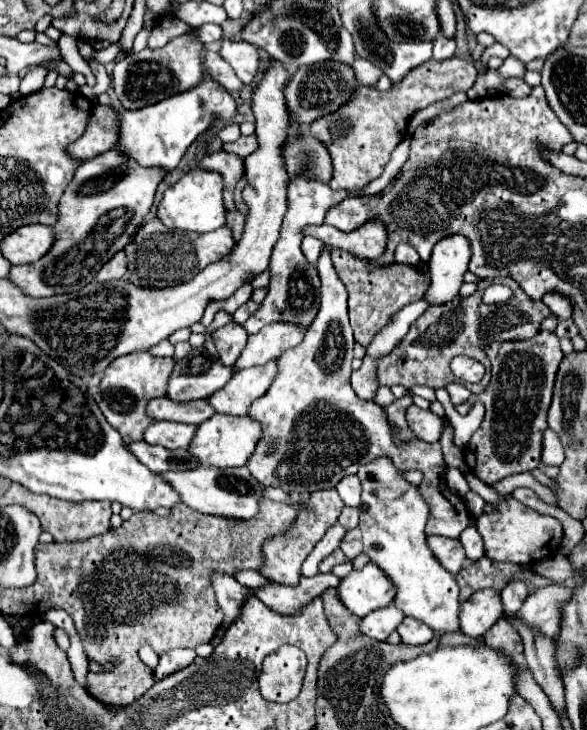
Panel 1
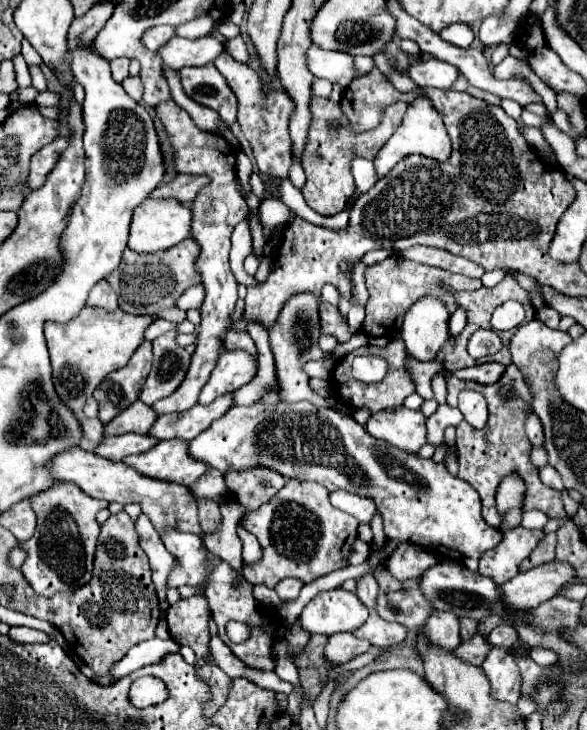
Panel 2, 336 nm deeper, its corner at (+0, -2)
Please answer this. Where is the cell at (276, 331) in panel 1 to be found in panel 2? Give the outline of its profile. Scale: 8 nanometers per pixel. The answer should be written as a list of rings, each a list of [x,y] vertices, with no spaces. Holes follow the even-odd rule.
[[[244,350],[224,352],[220,356],[208,384],[202,388],[198,402],[210,404],[222,394],[236,392],[240,386],[254,380],[256,372],[258,372],[258,360],[250,352],[244,352]]]

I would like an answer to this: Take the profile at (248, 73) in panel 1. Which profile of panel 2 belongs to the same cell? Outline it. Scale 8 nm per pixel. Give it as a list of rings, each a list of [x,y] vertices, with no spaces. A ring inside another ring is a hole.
[[[176,36],[168,44],[164,44],[158,54],[162,56],[164,64],[180,70],[184,66],[206,66],[208,62],[214,62],[224,50],[224,44],[214,36],[204,36],[196,40]]]

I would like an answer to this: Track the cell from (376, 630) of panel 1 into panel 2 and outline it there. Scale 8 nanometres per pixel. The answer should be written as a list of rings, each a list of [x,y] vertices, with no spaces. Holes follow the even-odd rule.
[[[338,632],[336,636],[332,636],[328,640],[324,656],[334,664],[344,664],[344,662],[368,652],[368,648],[370,648],[368,640],[356,638],[352,632]]]

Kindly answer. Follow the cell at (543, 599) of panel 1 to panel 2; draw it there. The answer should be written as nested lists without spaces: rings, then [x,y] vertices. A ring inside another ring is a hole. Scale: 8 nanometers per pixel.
[[[492,648],[488,654],[488,660],[482,664],[490,686],[492,686],[492,696],[498,700],[508,700],[510,704],[516,704],[520,698],[520,674],[516,668],[516,660],[512,650],[508,648]]]

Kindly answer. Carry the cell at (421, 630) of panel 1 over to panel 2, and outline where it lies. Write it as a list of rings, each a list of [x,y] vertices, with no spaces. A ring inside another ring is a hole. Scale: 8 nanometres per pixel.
[[[370,612],[370,618],[366,620],[364,626],[360,626],[358,630],[354,630],[356,636],[368,640],[372,646],[396,646],[402,644],[408,636],[408,630],[404,628],[404,624],[396,624],[396,622],[386,622],[380,616],[376,616],[376,612]]]

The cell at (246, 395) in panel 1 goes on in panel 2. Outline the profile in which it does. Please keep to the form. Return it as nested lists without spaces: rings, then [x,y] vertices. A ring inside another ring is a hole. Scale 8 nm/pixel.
[[[224,394],[208,406],[196,404],[186,412],[162,414],[156,420],[156,424],[150,428],[150,436],[158,438],[158,440],[182,438],[182,440],[190,442],[200,432],[204,432],[218,416],[224,416],[232,408],[232,404],[234,404],[234,394]]]

